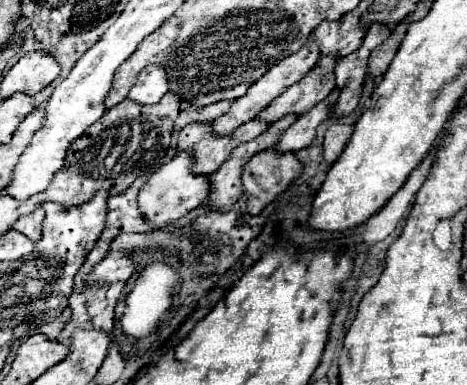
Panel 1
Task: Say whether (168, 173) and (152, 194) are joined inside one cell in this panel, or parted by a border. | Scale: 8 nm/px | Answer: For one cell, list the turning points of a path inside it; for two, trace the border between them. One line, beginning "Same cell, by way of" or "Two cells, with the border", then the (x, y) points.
Same cell, by way of (162, 184)

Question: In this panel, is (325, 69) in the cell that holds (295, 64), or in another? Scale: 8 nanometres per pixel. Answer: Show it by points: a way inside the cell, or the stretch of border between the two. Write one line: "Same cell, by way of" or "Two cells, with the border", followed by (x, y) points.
Two cells, with the border (257, 117), (259, 112), (267, 109), (271, 102), (274, 102), (284, 91), (288, 90), (288, 87), (300, 82), (317, 65), (320, 57)

